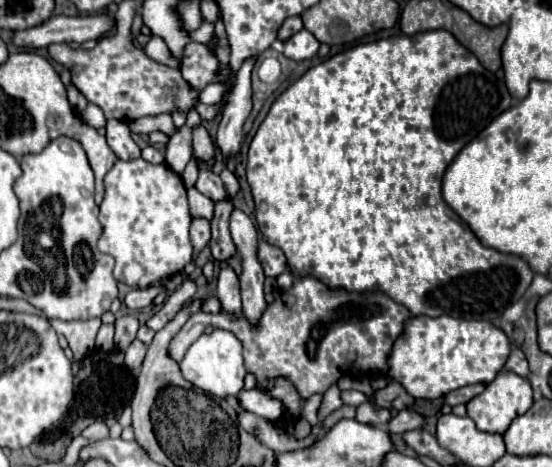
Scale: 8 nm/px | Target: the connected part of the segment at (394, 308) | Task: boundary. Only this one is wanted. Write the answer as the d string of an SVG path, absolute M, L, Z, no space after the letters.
M304 275L304 277L296 277L294 285L286 291L282 291L280 295L274 297L272 303L268 303L268 307L264 309L260 321L256 325L252 325L244 313L234 315L234 313L194 313L186 325L178 331L178 335L172 339L170 343L170 355L180 361L184 357L184 353L188 351L188 347L204 333L206 327L214 327L214 329L226 329L232 331L244 345L244 363L246 363L246 371L252 373L256 377L256 387L260 391L272 389L274 387L274 379L284 377L288 379L296 393L308 401L312 395L316 393L326 393L330 385L338 383L340 377L388 377L388 359L392 355L392 347L396 343L396 339L404 333L404 323L412 319L412 313L392 301L384 291L346 291L346 289L332 289L326 283L322 283L320 279L312 277L312 275Z

